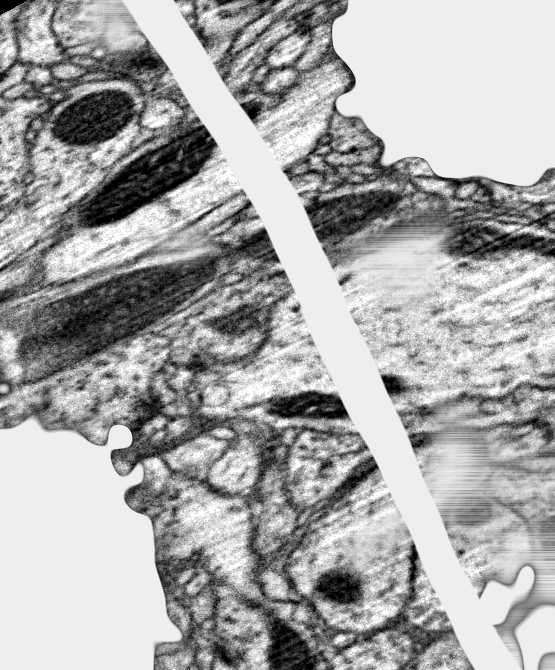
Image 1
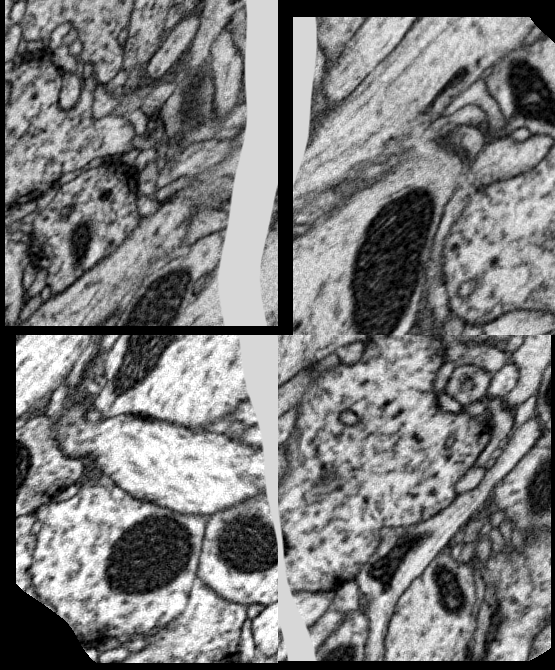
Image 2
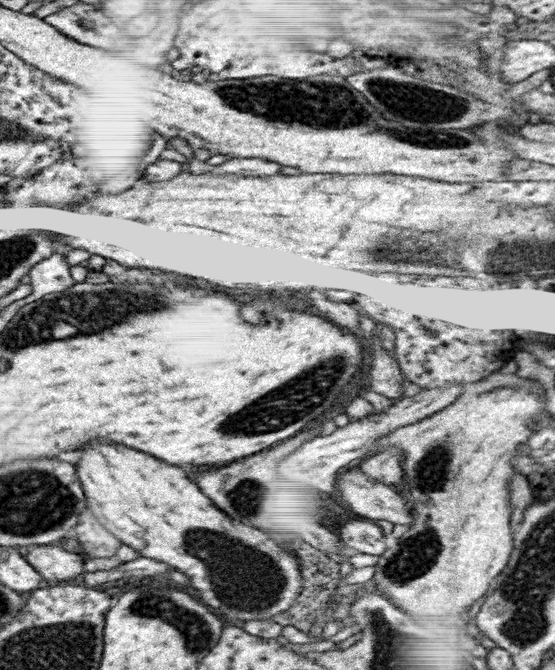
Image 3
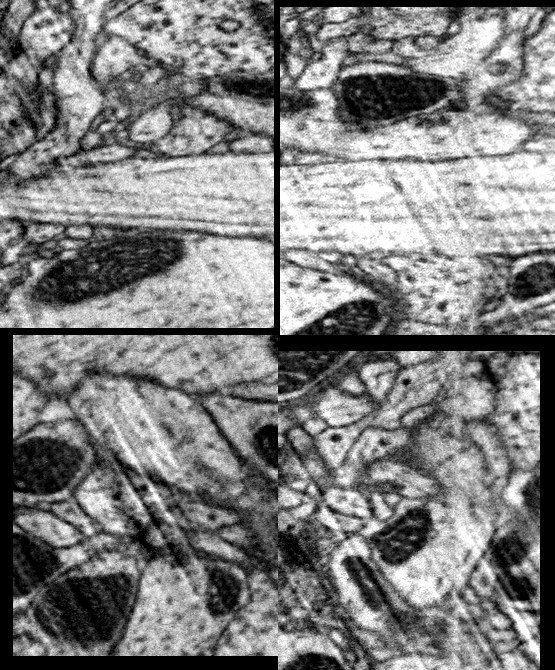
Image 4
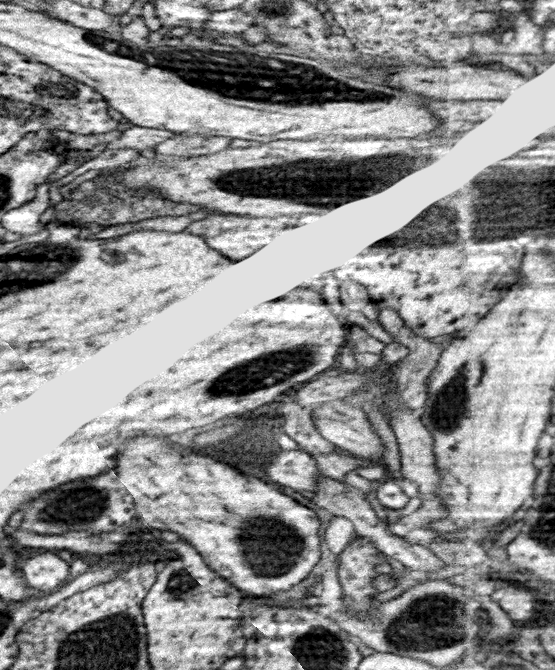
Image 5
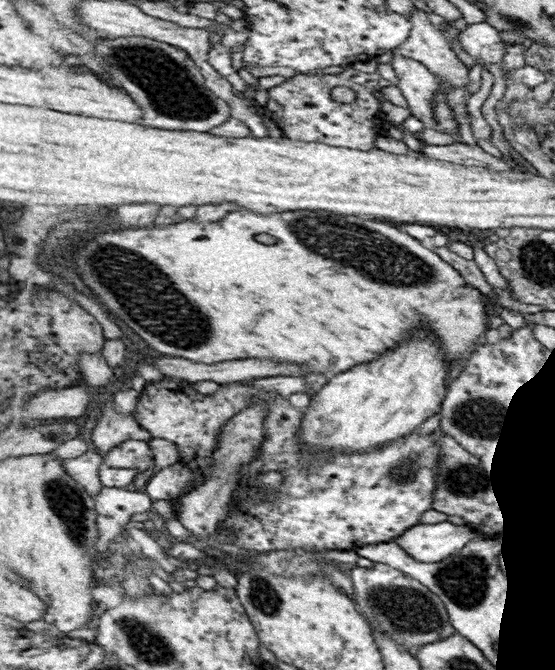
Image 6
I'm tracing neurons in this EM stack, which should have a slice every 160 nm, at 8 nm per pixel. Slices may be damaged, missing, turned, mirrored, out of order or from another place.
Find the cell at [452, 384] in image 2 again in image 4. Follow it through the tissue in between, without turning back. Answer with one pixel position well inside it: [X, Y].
[351, 502]

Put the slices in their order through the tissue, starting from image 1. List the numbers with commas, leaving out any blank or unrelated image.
1, 5, 3, 4, 6, 2

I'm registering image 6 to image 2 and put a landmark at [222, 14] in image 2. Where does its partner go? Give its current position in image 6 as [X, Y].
[92, 35]

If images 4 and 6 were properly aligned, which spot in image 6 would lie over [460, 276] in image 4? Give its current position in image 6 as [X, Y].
[44, 228]

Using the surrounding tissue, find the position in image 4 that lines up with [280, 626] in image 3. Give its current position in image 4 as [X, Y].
[283, 602]

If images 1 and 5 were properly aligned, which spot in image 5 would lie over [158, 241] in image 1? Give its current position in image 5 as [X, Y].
[271, 141]

